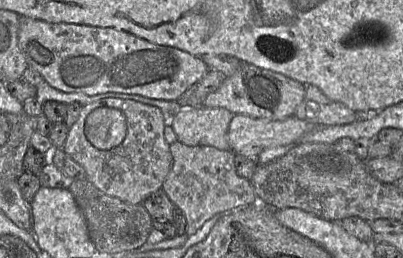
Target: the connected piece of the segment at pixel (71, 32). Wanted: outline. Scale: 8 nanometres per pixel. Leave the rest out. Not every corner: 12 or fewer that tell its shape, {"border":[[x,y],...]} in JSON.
{"border":[[19,16],[28,67],[66,93],[176,101],[200,57],[111,27]]}

